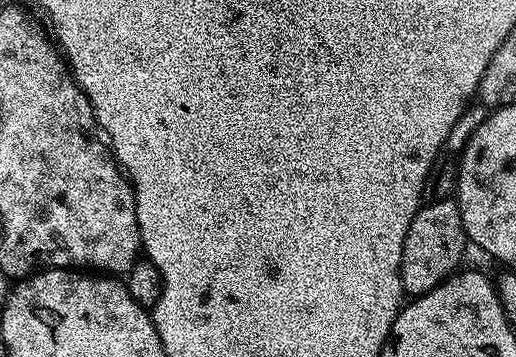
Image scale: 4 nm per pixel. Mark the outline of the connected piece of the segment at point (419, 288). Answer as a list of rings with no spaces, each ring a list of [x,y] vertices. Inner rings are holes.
[[[452,198],[426,202],[415,213],[411,229],[407,229],[407,237],[403,241],[401,286],[404,294],[416,297],[438,287],[462,266],[465,247],[467,240],[456,202]]]

